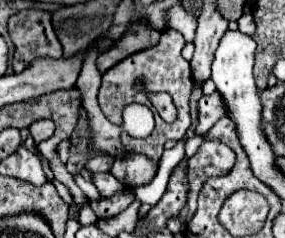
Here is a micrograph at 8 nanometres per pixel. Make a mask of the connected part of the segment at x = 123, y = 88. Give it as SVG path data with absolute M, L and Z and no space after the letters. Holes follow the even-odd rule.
M165 29L161 33L161 39L157 45L153 47L147 47L147 49L141 49L125 59L121 59L119 63L115 63L109 71L103 73L103 83L101 83L101 89L99 89L99 107L103 111L103 115L115 123L115 125L121 125L123 119L121 119L121 109L129 103L143 103L145 107L149 107L153 113L155 113L155 129L149 137L145 139L133 139L129 137L127 133L121 133L121 143L125 147L127 153L143 153L147 155L153 163L159 163L161 159L161 153L163 153L163 143L167 139L181 139L187 131L187 127L191 125L191 117L189 117L189 95L191 95L191 89L193 89L193 75L191 75L191 67L189 67L189 61L185 61L181 57L181 49L185 45L185 39L179 31L175 29ZM137 83L141 83L143 87L139 89ZM159 91L165 91L173 97L173 103L177 107L177 119L173 123L167 123L159 117L159 113L153 109L151 101L149 101L149 93L159 93Z

